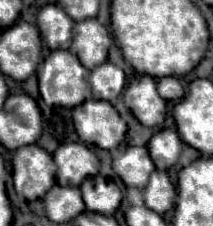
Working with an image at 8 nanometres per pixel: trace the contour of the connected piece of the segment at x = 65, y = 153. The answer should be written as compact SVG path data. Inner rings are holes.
M66 143L54 151L58 165L58 185L80 185L82 179L94 177L100 169L98 157L84 143Z

